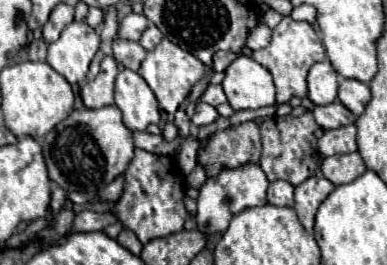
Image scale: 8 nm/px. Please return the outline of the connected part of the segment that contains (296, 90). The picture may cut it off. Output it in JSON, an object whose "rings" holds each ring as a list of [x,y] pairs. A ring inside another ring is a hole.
{"rings":[[[284,16],[282,22],[274,28],[270,44],[266,48],[262,48],[262,50],[254,50],[252,58],[258,64],[262,64],[264,68],[268,68],[268,72],[274,76],[276,102],[284,104],[294,96],[298,96],[298,98],[308,96],[306,74],[308,74],[308,70],[310,70],[310,66],[314,62],[326,60],[326,50],[322,46],[320,36],[316,34],[316,30],[308,22],[294,22],[292,18]]]}

